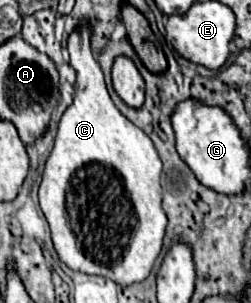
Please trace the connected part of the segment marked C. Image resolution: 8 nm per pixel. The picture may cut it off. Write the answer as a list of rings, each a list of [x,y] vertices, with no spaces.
[[[82,23],[68,37],[78,93],[60,119],[38,197],[62,263],[72,271],[102,275],[118,285],[132,285],[150,275],[162,249],[166,229],[166,215],[160,207],[162,161],[150,137],[112,103],[90,39],[90,23]]]

